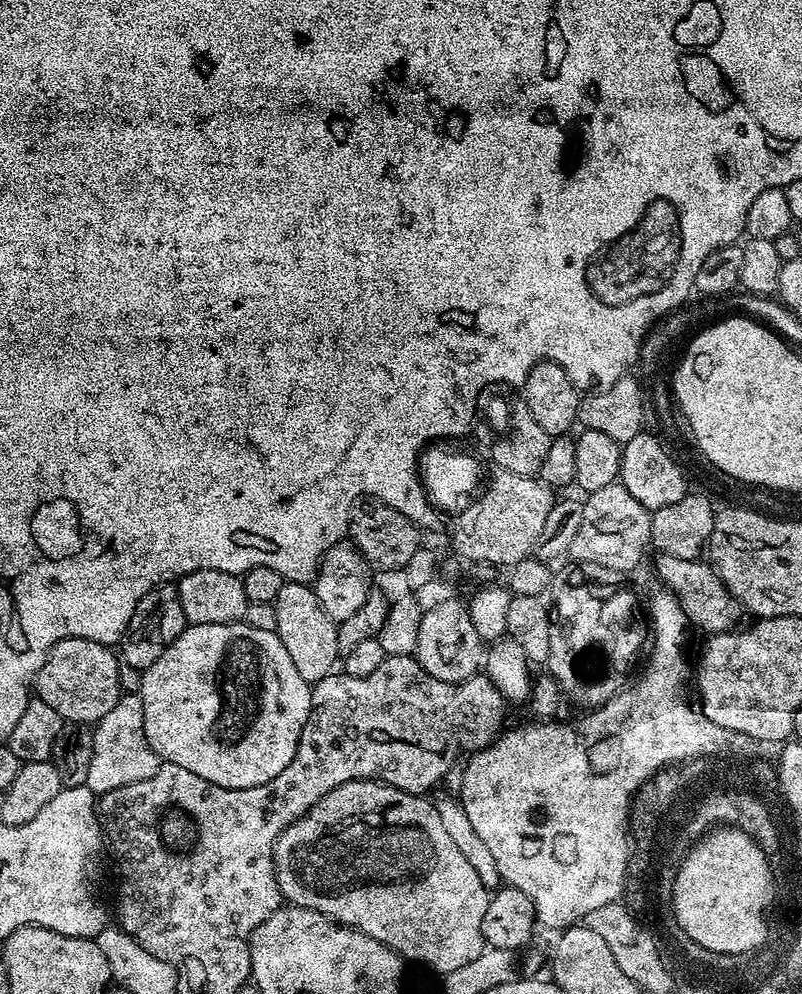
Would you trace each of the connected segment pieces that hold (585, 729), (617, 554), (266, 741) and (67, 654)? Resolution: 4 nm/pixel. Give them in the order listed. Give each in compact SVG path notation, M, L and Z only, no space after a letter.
M667 590L659 591L652 596L652 632L650 628L652 657L648 660L648 673L633 688L625 687L599 708L584 714L588 716L582 717L577 724L536 722L540 724L520 724L512 729L509 727L507 731L497 736L489 747L473 752L467 757L468 765L464 768L464 777L460 780L460 792L458 791L458 799L466 810L466 818L470 818L478 838L482 838L482 842L486 842L486 846L490 849L490 854L494 854L494 862L498 862L501 881L507 887L522 890L522 894L530 897L534 902L536 919L543 927L545 924L548 928L556 928L555 930L570 928L583 922L586 914L607 904L617 903L623 897L624 887L627 884L630 859L629 808L636 791L660 768L695 758L704 750L725 748L730 742L730 733L726 729L722 726L714 726L714 722L710 722L710 718L706 718L703 711L695 707L692 709L683 700L683 688L686 687L686 681L682 679L680 672L690 672L690 662L684 657L683 648L684 639L687 638L688 632L690 633L690 625L676 595Z
M619 482L587 493L582 503L582 526L578 526L578 534L574 534L574 542L570 542L567 555L584 564L609 568L612 572L634 571L652 542L650 509L642 506L642 502L633 498L630 490L626 490L626 486Z
M246 623L238 624L188 624L166 650L162 650L162 658L154 662L154 666L143 669L138 695L142 698L142 714L144 715L144 729L150 746L160 757L161 761L182 766L182 770L190 770L190 774L198 774L198 778L206 778L206 782L214 782L214 786L223 788L249 788L262 786L270 782L270 778L278 778L286 766L294 758L298 750L298 742L302 730L306 726L306 718L312 709L312 685L298 674L290 654L286 654L286 646L282 646L280 637L275 632L254 630L254 626Z
M71 636L48 651L46 662L36 672L34 692L46 706L58 710L65 722L92 726L120 700L120 668L121 661L109 645Z

